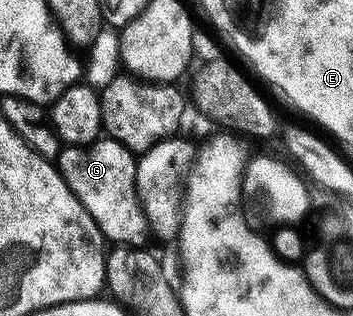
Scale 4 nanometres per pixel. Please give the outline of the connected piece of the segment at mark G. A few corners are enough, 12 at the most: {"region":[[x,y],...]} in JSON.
{"region":[[114,138],[65,146],[55,165],[101,235],[150,241],[137,158]]}

